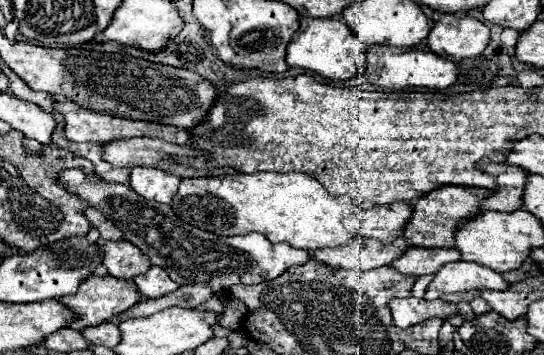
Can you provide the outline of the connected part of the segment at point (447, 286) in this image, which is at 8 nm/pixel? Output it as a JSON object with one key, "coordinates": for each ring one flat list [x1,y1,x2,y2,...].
{"coordinates":[[452,262,442,266,438,274,434,274,432,284,426,290,426,300,442,298,450,292,468,292,468,290,506,290,510,284,490,268,484,268,476,262]]}

